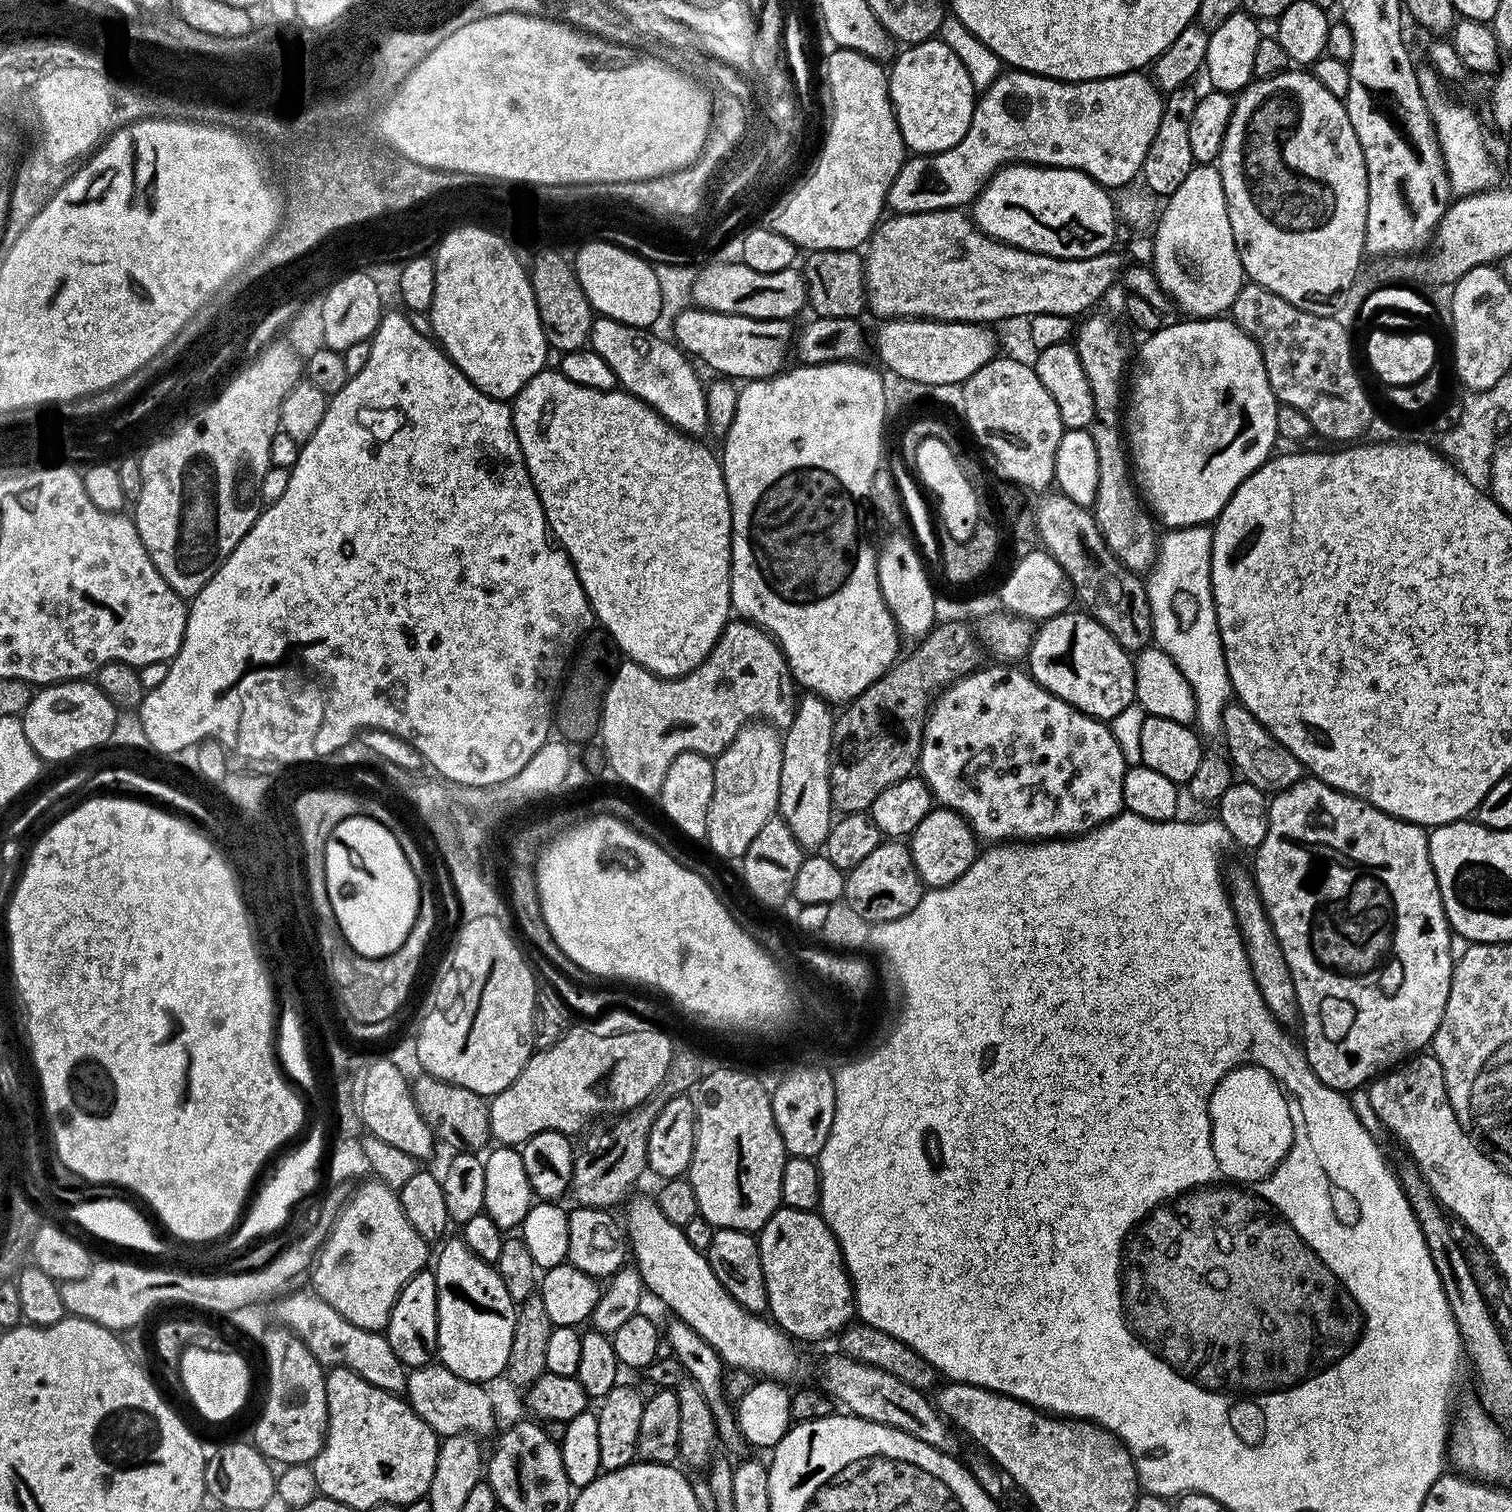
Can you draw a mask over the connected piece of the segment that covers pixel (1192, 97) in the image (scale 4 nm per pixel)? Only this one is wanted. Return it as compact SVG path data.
M1192 86L1174 89L1167 93L1164 109L1162 110L1162 122L1158 122L1158 130L1154 130L1154 142L1150 142L1150 150L1146 150L1144 167L1142 169L1143 187L1153 197L1167 198L1182 186L1186 174L1196 164L1190 142L1190 118L1194 118L1194 106L1198 99L1198 92Z

